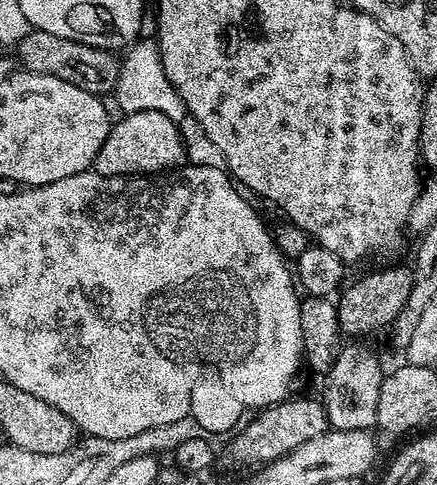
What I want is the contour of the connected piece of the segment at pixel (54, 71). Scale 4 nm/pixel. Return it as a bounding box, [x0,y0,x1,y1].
[16,28,120,96]

